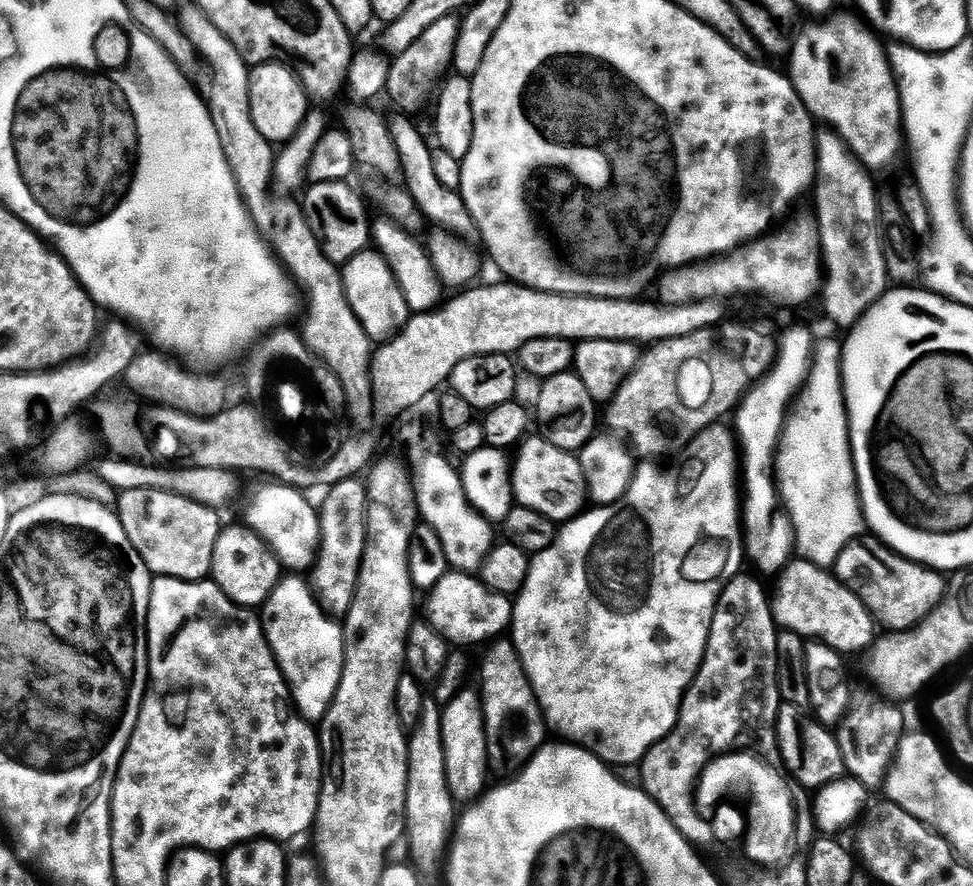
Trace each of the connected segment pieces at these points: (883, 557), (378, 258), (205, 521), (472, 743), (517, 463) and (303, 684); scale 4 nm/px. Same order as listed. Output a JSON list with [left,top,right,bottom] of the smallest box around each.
[[834,542,945,632],[342,250,410,342],[118,488,222,582],[443,686,488,802],[512,434,590,522],[262,574,346,722]]

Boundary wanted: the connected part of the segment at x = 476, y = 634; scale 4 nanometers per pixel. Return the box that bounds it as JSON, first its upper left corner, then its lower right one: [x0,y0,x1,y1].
[427,571,513,645]

